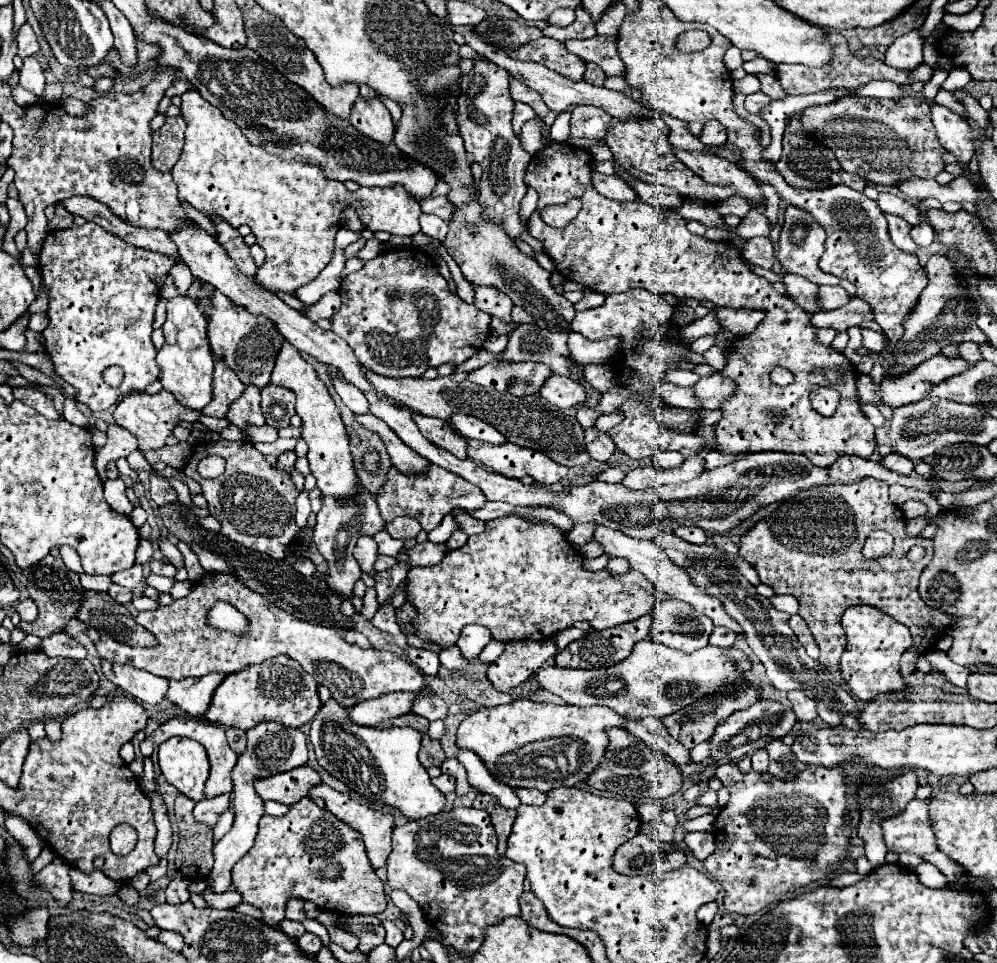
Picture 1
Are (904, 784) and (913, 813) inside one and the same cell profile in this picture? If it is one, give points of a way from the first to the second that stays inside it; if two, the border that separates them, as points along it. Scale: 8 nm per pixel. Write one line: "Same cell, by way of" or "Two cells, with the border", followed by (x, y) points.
Two cells, with the border (888, 852), (885, 843), (883, 843), (881, 821), (902, 812), (915, 799)

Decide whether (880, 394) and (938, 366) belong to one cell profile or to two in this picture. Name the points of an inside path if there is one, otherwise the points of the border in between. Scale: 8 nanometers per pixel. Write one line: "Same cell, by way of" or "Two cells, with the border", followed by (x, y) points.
Same cell, by way of (909, 380)

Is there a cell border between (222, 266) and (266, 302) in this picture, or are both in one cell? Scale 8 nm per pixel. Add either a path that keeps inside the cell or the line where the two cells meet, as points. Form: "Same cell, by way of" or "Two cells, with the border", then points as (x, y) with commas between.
Same cell, by way of (244, 287)

